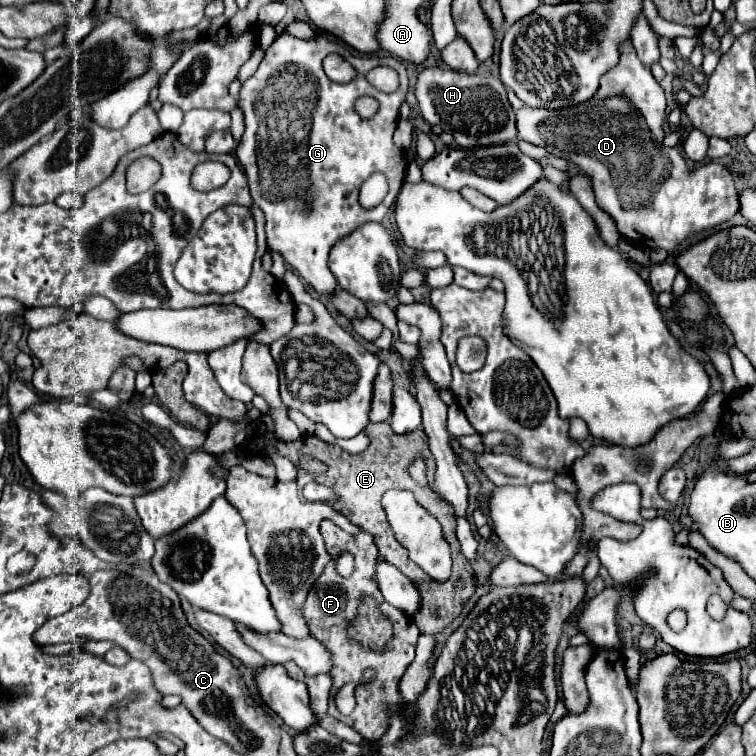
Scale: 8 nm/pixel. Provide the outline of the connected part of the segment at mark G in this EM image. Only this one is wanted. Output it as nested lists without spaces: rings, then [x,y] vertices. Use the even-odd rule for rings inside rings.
[[[286,32],[278,34],[272,46],[268,48],[262,64],[258,70],[242,84],[238,94],[238,108],[244,114],[244,134],[238,144],[236,156],[242,162],[248,186],[254,198],[254,204],[266,214],[266,238],[270,251],[280,252],[286,258],[286,264],[304,278],[316,292],[320,294],[332,294],[336,288],[336,280],[328,268],[328,254],[336,240],[346,236],[348,232],[356,230],[364,222],[382,222],[388,208],[394,204],[402,182],[404,182],[404,170],[406,170],[406,152],[400,150],[392,142],[392,134],[398,124],[398,112],[400,106],[406,102],[408,92],[408,74],[406,66],[390,56],[388,52],[380,54],[358,54],[352,52],[346,46],[340,46],[336,42],[330,42],[324,34],[318,34],[310,40],[302,40],[296,36],[290,36]],[[328,54],[340,54],[350,60],[350,64],[360,72],[360,76],[350,84],[336,84],[332,82],[324,70],[322,60]],[[376,66],[390,66],[400,76],[400,88],[392,94],[384,94],[376,90],[368,80],[366,74]],[[358,96],[374,96],[380,102],[378,114],[370,120],[364,120],[354,110],[354,100]],[[270,126],[284,126],[284,132],[270,130]],[[374,172],[384,172],[390,180],[390,192],[388,198],[376,208],[362,208],[358,202],[358,192],[364,180],[368,180]]]

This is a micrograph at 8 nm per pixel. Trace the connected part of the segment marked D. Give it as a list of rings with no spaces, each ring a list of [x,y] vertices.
[[[630,38],[622,42],[618,50],[622,50],[618,64],[602,76],[600,88],[590,100],[562,110],[538,110],[530,106],[520,108],[516,112],[518,136],[580,166],[580,170],[592,178],[598,206],[614,218],[620,234],[634,246],[678,252],[688,238],[730,220],[738,210],[738,192],[732,174],[722,164],[710,162],[690,170],[676,148],[662,146],[662,122],[666,116],[664,90],[654,80],[650,68],[638,60]]]

